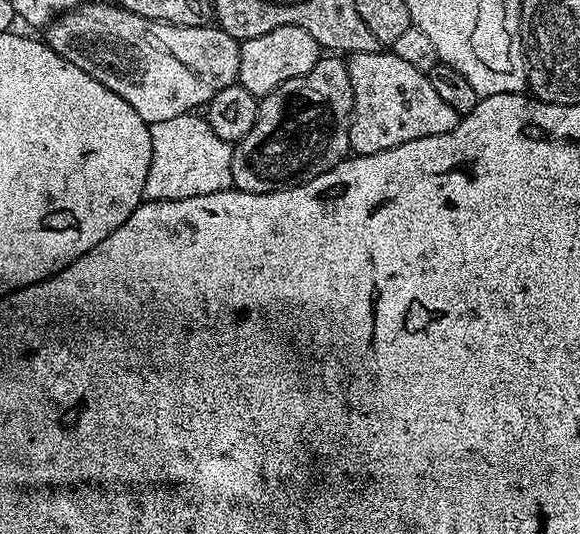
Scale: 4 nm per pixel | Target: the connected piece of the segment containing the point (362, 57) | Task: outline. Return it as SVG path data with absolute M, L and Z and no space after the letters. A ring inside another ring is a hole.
M382 48L376 52L349 55L345 59L345 64L348 68L348 76L352 80L354 93L354 118L350 122L350 148L355 155L384 152L400 144L408 144L408 140L420 140L424 136L440 136L456 128L460 115L448 104L444 104L444 100L436 93L436 88L432 88L432 80L427 71L412 68L412 64L400 60L400 56Z

